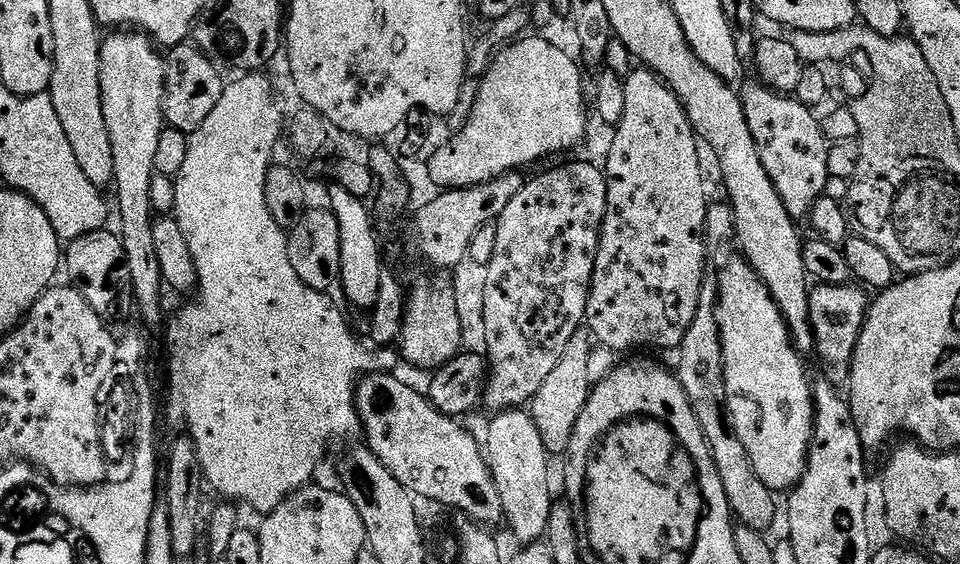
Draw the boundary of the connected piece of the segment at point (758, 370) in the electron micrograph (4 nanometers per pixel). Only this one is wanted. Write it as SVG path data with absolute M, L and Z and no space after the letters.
M743 258L730 261L720 272L716 317L720 322L726 402L732 429L736 431L742 446L746 446L746 454L750 454L754 474L758 474L758 478L762 478L762 482L774 494L787 493L800 483L808 471L808 450L812 447L812 427L816 424L814 388L811 383L808 385L805 357L793 344L788 324L770 290Z

